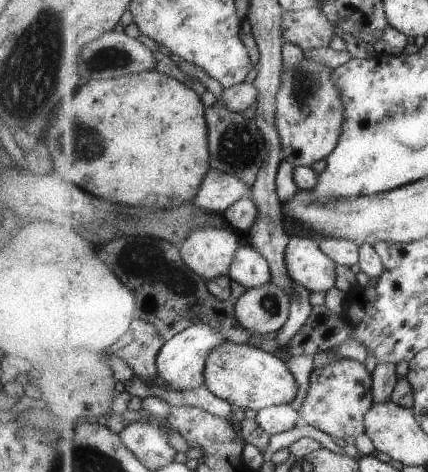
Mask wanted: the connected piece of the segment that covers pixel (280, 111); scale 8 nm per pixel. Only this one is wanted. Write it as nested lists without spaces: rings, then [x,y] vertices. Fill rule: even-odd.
[[[309,56],[307,59],[303,57],[297,67],[284,69],[276,101],[276,126],[282,139],[284,159],[295,167],[310,166],[321,159],[326,160],[338,146],[346,118],[346,105],[341,88],[332,77],[335,70],[318,60],[312,61]]]

